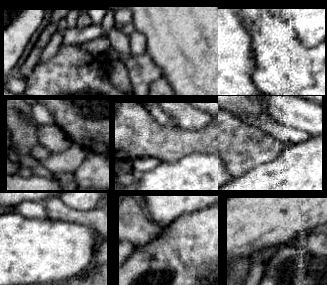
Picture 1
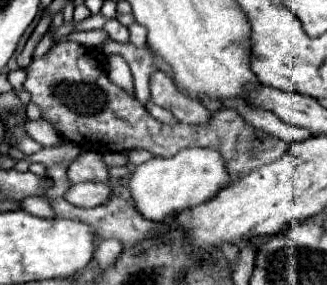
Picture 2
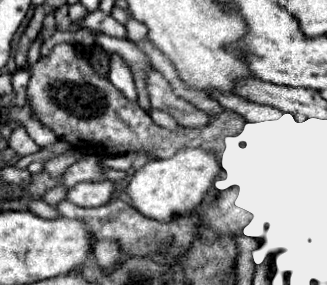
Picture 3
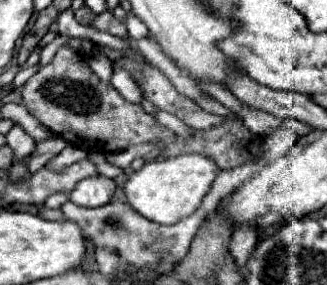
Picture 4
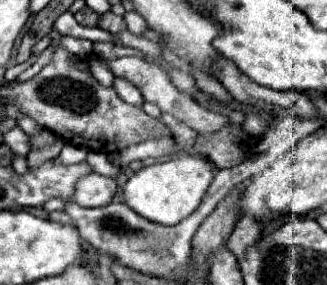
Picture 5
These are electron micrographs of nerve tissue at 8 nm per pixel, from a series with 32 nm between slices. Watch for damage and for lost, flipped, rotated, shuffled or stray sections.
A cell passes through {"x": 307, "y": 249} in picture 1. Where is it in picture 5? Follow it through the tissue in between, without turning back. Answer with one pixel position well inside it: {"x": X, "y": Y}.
{"x": 301, "y": 267}

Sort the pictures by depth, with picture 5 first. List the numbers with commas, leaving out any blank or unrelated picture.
5, 4, 3, 2, 1

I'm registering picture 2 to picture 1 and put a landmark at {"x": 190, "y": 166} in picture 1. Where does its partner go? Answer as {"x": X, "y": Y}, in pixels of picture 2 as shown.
{"x": 185, "y": 158}

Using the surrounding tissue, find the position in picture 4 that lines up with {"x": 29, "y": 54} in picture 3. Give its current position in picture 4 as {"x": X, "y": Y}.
{"x": 32, "y": 55}

